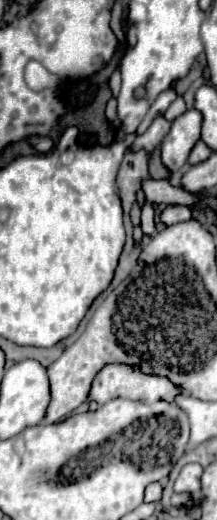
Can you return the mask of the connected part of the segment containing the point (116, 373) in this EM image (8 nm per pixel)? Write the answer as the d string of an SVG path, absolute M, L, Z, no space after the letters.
M106 365L94 379L90 397L104 405L110 399L128 397L138 401L174 401L174 397L180 393L180 387L174 387L166 377L156 375L144 375L138 369L132 369L128 365Z

